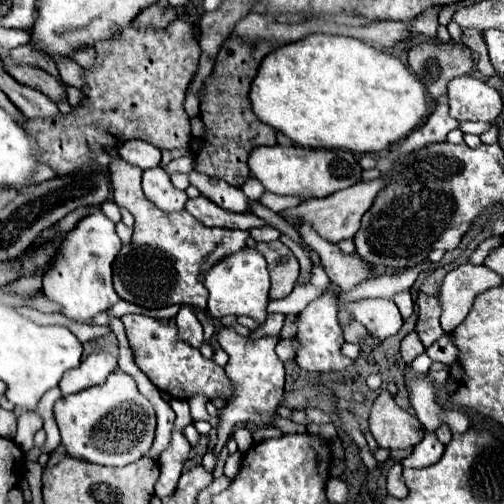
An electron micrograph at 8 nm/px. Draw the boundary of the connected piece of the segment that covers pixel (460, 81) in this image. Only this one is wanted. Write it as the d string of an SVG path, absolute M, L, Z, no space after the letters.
M460 76L448 84L450 116L456 120L494 122L502 112L500 94L484 80L474 76Z

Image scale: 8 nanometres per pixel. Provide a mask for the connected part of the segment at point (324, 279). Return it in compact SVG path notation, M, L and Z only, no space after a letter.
M315 265L312 268L312 277L310 283L319 288L327 288L331 282L321 265Z

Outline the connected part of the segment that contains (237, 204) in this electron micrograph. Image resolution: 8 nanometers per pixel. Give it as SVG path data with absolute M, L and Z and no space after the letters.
M190 172L188 174L189 182L200 190L202 196L218 204L220 208L226 208L230 212L248 212L250 210L250 200L244 196L240 188L228 186L224 180L214 180L208 176L202 176L200 172Z

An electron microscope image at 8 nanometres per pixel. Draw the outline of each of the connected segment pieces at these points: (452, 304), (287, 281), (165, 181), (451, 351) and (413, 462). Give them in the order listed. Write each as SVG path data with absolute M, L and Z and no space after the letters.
M466 263L444 276L440 290L442 312L440 324L445 333L451 333L472 308L472 300L494 286L500 286L502 278L484 265Z
M280 240L258 242L254 248L258 252L262 252L262 256L266 258L266 264L268 264L268 272L270 272L270 280L272 280L270 300L286 298L292 292L298 272L300 272L296 256Z
M160 166L150 168L142 174L142 190L146 198L152 200L164 212L180 212L184 210L184 204L188 200L186 192L174 188L170 176Z
M444 334L440 340L436 340L426 352L432 360L444 362L444 364L454 364L458 358L458 348L452 344L450 334Z
M426 432L424 440L414 446L412 454L402 460L404 468L422 468L436 464L444 454L444 444L436 438L434 432Z

